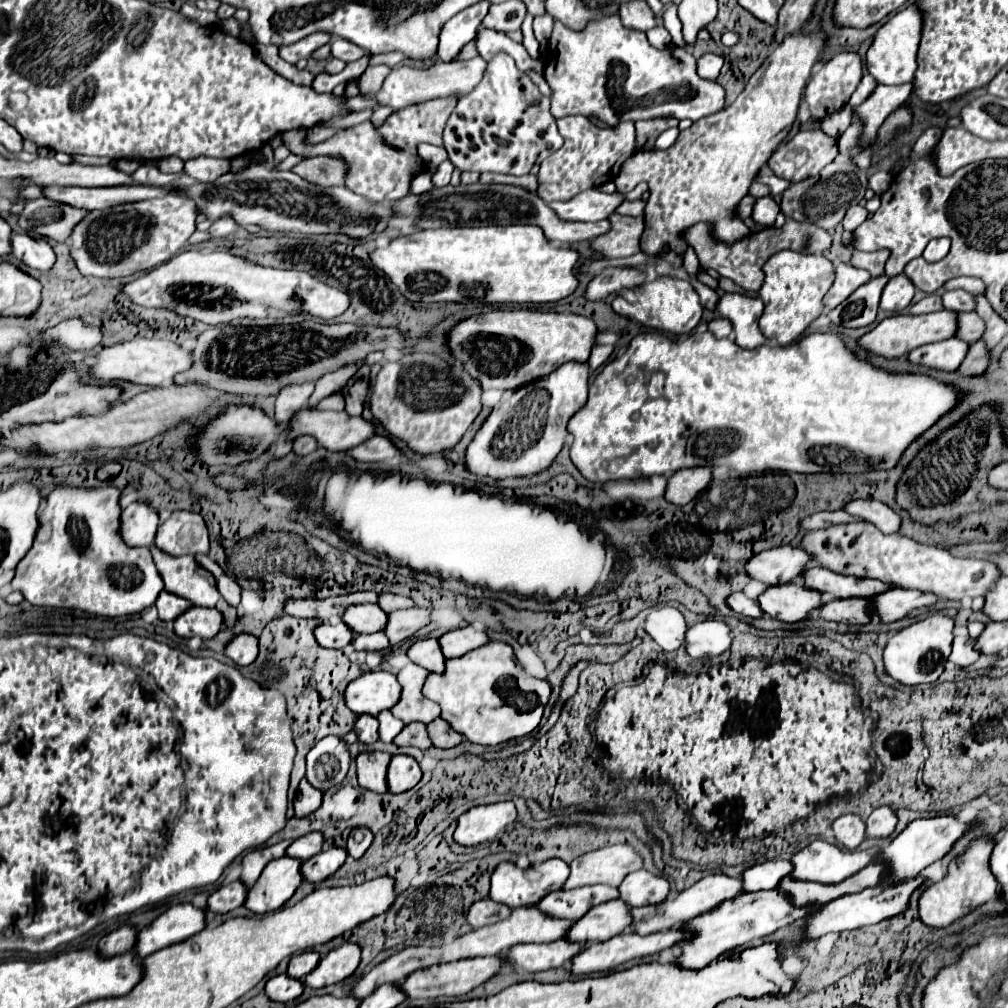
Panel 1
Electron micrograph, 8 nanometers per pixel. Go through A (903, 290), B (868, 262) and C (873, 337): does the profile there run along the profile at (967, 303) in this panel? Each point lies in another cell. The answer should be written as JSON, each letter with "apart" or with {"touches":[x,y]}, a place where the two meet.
{"A":"apart","B":"apart","C":{"touches":[950,310]}}

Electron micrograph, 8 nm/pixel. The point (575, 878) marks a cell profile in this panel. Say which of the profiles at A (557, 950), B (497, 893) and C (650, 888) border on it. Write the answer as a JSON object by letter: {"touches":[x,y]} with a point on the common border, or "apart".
{"A":"apart","B":{"touches":[568,875]},"C":{"touches":[628,874]}}

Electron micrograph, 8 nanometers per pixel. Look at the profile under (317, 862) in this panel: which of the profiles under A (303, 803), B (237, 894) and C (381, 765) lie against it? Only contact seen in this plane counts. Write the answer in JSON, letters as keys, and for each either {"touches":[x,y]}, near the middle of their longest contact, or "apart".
{"A":"apart","B":"apart","C":"apart"}

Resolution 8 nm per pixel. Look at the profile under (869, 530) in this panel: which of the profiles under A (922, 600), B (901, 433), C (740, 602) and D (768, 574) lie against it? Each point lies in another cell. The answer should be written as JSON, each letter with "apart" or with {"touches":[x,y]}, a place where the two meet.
{"A":{"touches":[918,590]},"B":"apart","C":"apart","D":{"touches":[808,551]}}

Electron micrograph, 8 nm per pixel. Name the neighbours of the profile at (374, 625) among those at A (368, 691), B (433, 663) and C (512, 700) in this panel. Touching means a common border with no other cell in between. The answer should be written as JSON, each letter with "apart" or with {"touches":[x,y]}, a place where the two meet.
{"A":"apart","B":"apart","C":"apart"}

